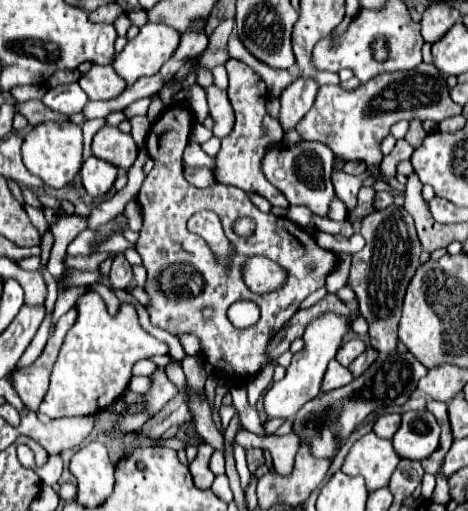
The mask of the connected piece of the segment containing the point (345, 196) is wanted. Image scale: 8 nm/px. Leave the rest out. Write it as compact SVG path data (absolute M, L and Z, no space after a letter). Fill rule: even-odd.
M333 169L331 179L333 179L335 193L337 193L337 197L339 197L341 201L347 203L345 207L349 207L349 211L355 208L355 203L357 203L357 193L359 193L361 181L363 181L365 177L369 177L369 175L365 173L363 177L355 177L355 175L347 175L347 173L341 173L341 171Z

